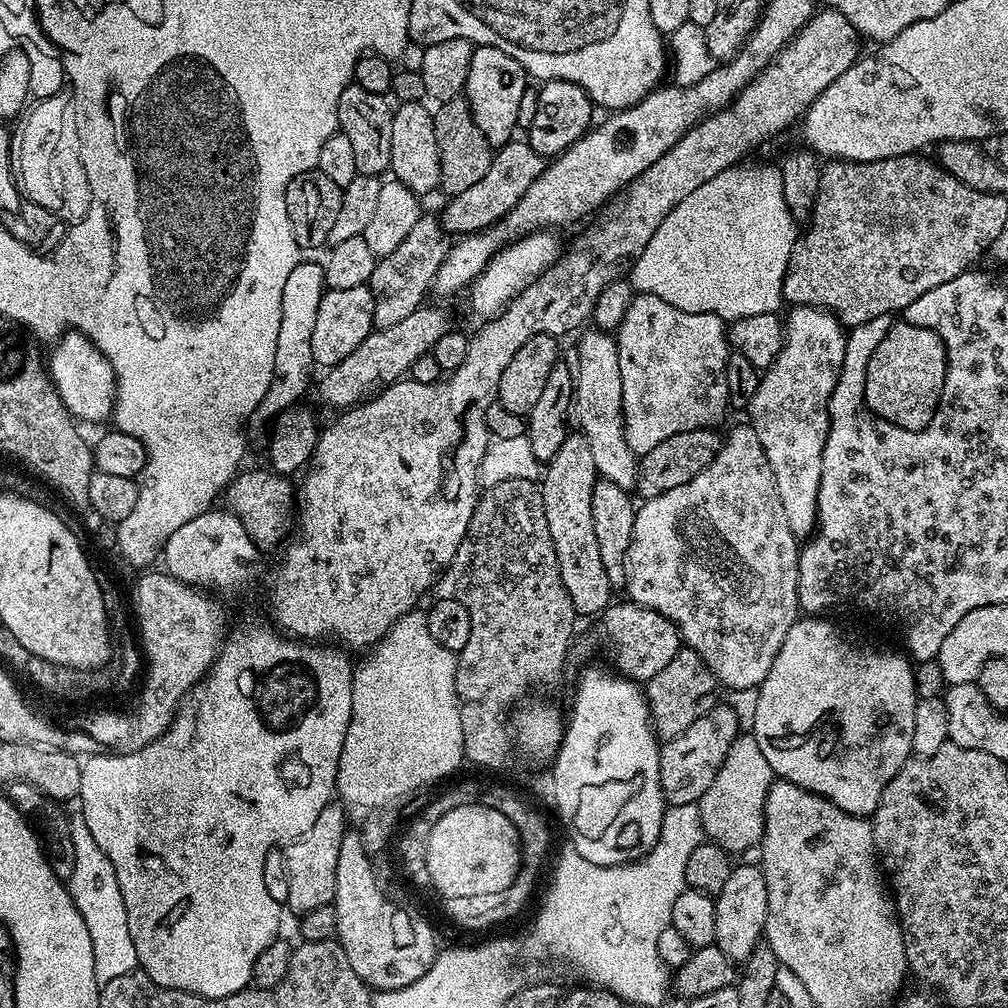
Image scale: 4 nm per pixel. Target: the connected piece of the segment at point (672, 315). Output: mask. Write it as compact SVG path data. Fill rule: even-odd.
M642 292L633 295L614 335L618 346L618 370L622 374L626 442L630 442L630 450L634 450L637 457L654 450L658 442L674 438L674 434L719 425L724 411L730 408L726 390L730 345L725 321L716 314L690 314L686 310L678 310L678 306L670 306L670 302L662 302L662 298Z

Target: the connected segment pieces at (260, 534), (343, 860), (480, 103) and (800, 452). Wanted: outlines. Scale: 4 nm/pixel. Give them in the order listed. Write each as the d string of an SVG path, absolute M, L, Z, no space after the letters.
M243 469L238 472L222 493L227 511L242 522L247 536L258 550L276 547L290 532L296 522L296 486L291 477L280 476L266 469Z
M349 830L342 838L342 850L338 850L338 874L336 875L336 934L354 974L362 978L369 989L376 992L402 990L410 982L418 982L426 970L436 961L438 943L432 928L416 912L395 904L384 893L376 872L372 869L373 857L366 847L365 837L359 831Z
M485 44L473 47L470 74L466 78L463 95L478 122L478 130L486 134L486 142L494 146L503 146L518 132L518 105L522 103L522 94L530 87L530 77L524 67L510 54Z
M801 304L791 309L792 313L783 321L784 323L784 345L774 358L774 362L768 368L763 369L758 390L754 390L754 398L748 403L746 409L747 419L752 429L758 434L758 442L762 442L762 450L766 450L766 462L770 462L770 470L774 470L774 486L778 486L778 498L782 498L782 511L786 513L786 522L790 522L790 530L797 538L811 537L816 531L816 511L818 510L818 486L822 482L822 452L826 450L826 436L828 434L828 403L834 394L834 388L840 377L842 362L846 358L846 346L848 338L845 325L841 324L839 318L826 308L811 308L809 304Z

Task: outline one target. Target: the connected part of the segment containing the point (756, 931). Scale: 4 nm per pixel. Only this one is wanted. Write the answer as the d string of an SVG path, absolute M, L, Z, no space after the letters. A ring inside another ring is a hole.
M737 863L732 869L726 886L715 893L716 902L716 947L734 962L743 962L761 943L766 926L768 899L766 898L766 878L755 863Z

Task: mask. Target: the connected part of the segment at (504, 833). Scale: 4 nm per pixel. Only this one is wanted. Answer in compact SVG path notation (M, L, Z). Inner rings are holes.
M469 802L442 814L438 822L430 825L429 832L426 865L430 870L431 887L448 900L498 894L520 873L520 832L506 814L494 810L487 802Z

